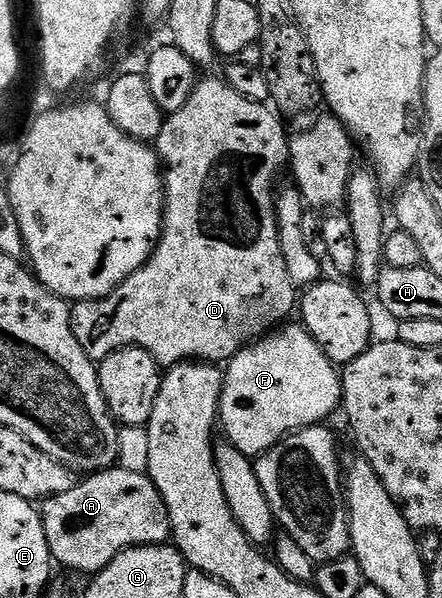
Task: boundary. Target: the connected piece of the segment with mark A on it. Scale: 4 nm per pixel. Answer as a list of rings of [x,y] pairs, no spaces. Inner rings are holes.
[[[118,469],[83,477],[68,492],[53,494],[41,503],[50,556],[57,565],[59,562],[70,570],[93,576],[128,548],[161,546],[171,541],[168,508],[150,475],[141,469]]]

